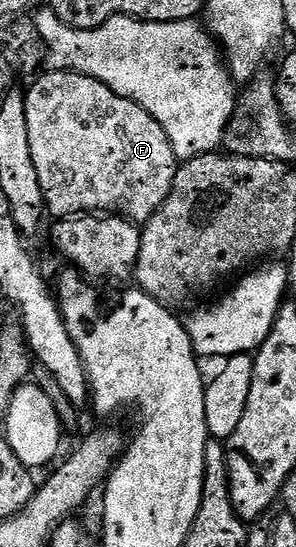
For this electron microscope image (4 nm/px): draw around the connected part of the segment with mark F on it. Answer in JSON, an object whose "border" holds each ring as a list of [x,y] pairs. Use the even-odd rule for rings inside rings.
{"border":[[[51,69],[48,72],[48,75],[40,74],[34,80],[36,83],[31,88],[26,88],[25,91],[27,97],[25,121],[29,125],[29,149],[33,153],[33,169],[37,169],[37,181],[41,181],[41,193],[46,210],[50,214],[52,211],[55,217],[74,217],[84,213],[114,213],[122,215],[124,219],[129,219],[136,225],[142,225],[152,219],[157,213],[157,209],[161,209],[165,197],[169,197],[169,193],[173,190],[173,181],[177,170],[173,145],[169,145],[169,137],[165,137],[165,129],[161,125],[157,125],[157,121],[153,121],[153,117],[149,117],[149,113],[145,113],[145,109],[141,109],[141,105],[137,105],[132,99],[126,99],[113,93],[113,89],[109,89],[93,77],[82,75],[76,71]]]}

